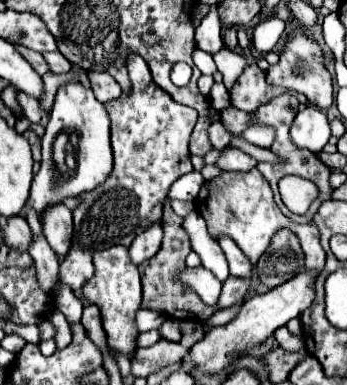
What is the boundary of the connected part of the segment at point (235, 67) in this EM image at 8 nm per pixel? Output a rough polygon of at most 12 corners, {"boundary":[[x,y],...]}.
{"boundary":[[221,49],[213,55],[231,91],[247,67],[245,57]]}

